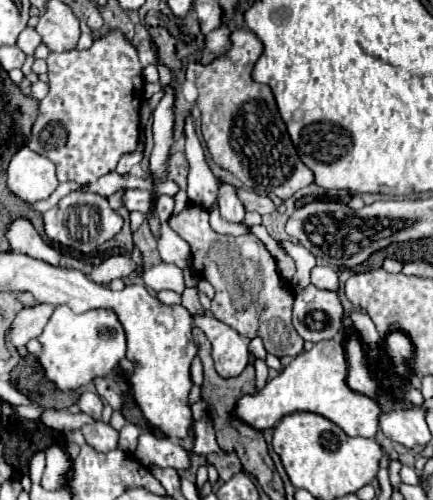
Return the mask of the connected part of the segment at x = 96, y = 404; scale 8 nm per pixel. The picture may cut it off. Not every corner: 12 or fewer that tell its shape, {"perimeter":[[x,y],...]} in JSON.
{"perimeter":[[84,391],[78,399],[80,411],[94,419],[102,415],[102,401],[96,393]]}

